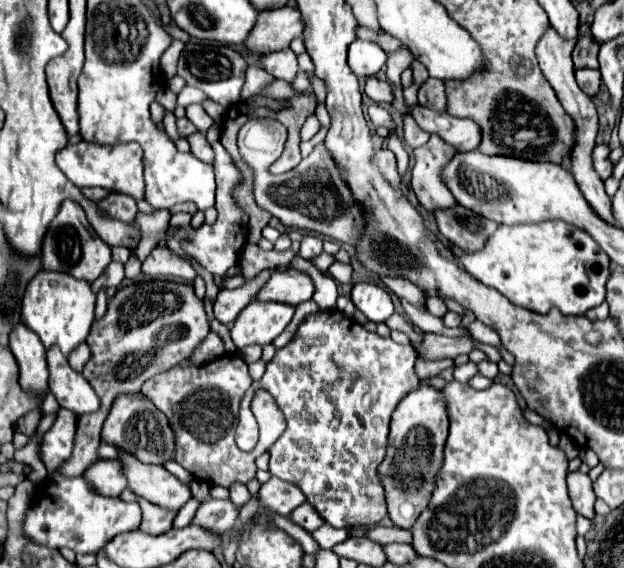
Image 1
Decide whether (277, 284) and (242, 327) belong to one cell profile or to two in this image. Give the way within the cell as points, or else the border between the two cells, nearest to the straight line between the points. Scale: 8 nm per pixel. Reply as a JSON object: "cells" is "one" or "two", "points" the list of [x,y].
{"cells":"two","points":[[254,299],[256,301],[273,301],[276,303],[285,303],[288,305],[295,306]]}

